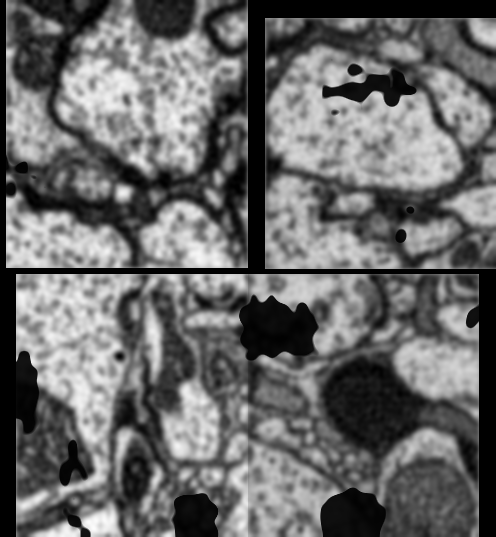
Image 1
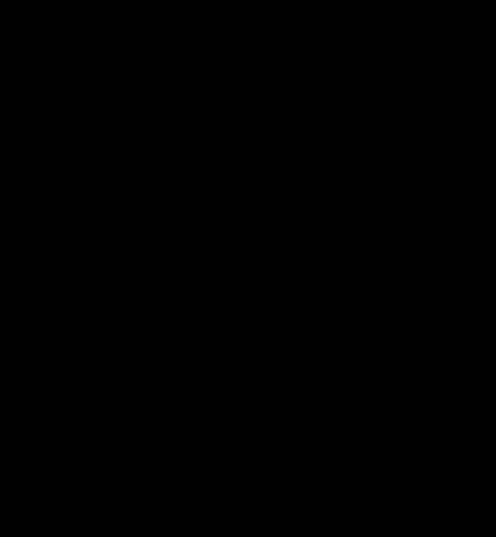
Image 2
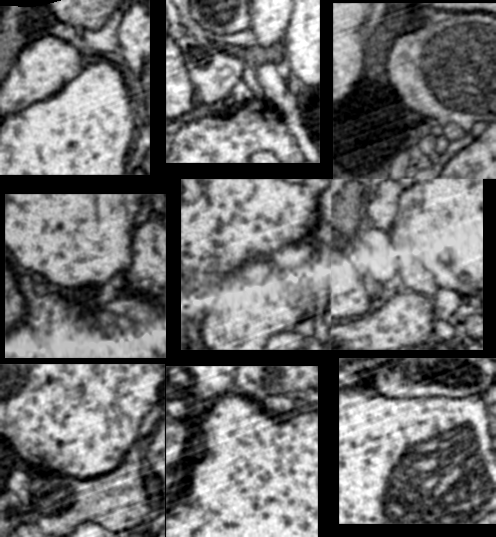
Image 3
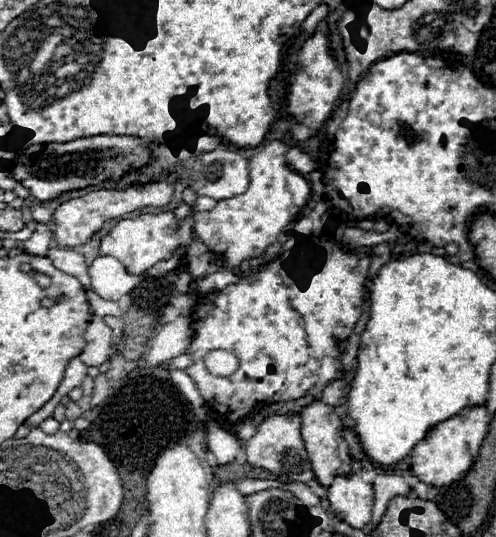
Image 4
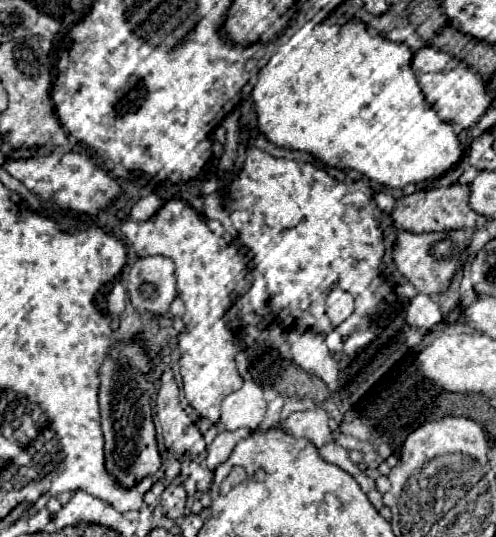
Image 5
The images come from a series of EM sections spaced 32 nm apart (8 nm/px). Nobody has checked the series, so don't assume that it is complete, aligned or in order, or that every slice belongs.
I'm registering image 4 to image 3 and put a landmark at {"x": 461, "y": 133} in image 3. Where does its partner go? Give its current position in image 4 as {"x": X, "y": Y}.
{"x": 41, "y": 425}

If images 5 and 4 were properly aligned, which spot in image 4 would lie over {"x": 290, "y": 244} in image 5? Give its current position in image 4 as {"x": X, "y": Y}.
{"x": 277, "y": 308}

